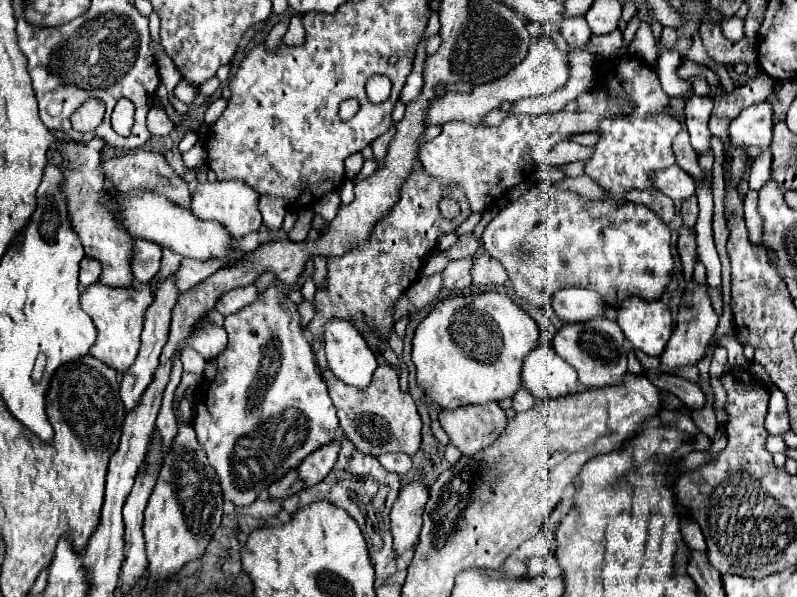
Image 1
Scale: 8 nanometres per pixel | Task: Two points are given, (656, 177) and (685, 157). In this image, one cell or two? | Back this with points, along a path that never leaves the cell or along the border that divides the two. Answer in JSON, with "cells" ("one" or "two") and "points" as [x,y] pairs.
{"cells":"two","points":[[674,163],[676,165],[679,165],[685,172],[687,172],[687,174],[691,176],[691,178],[697,184]]}

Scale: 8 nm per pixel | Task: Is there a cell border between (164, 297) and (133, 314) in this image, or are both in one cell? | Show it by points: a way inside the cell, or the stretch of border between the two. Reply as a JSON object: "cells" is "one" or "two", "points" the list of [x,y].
{"cells":"two","points":[[124,373],[131,367],[131,364],[134,364],[137,357],[145,312],[153,303],[156,285],[174,275]]}

